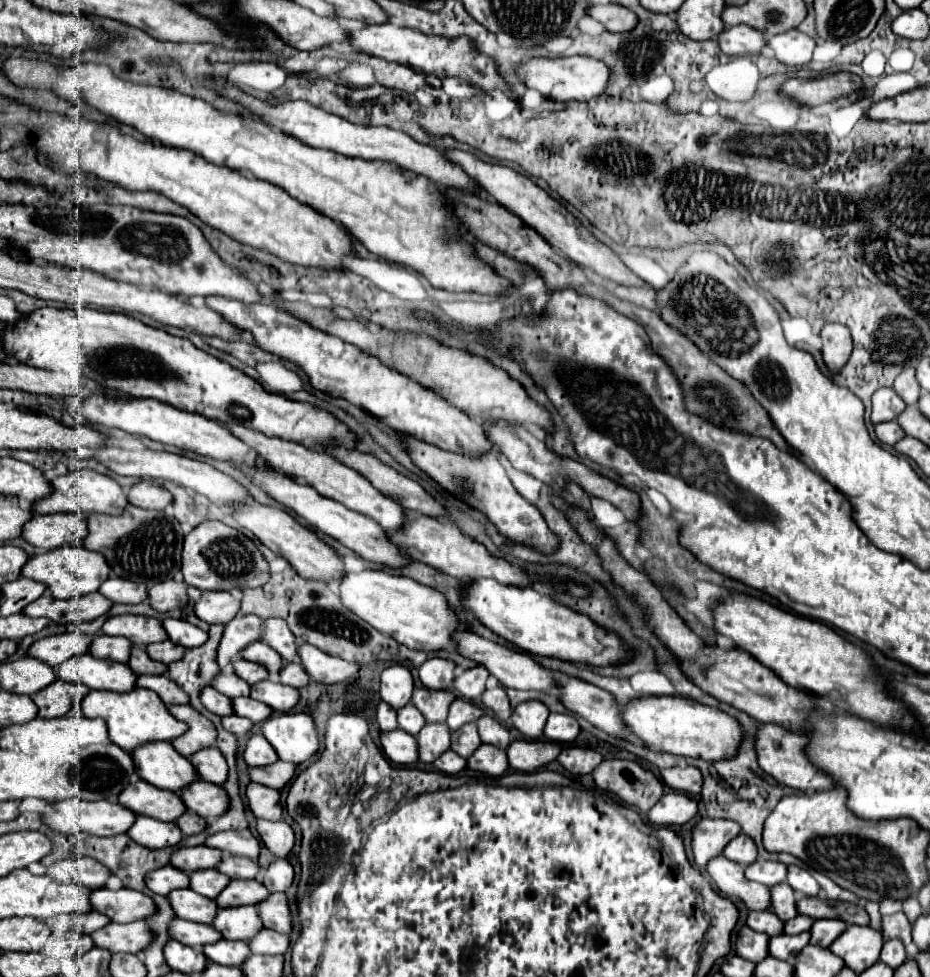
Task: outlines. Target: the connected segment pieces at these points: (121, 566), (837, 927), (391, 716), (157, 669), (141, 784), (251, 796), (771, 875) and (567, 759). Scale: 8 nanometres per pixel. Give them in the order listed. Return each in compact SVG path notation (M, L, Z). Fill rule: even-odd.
M127 505L121 515L91 513L87 515L89 533L83 545L89 551L101 553L109 567L111 575L155 585L165 579L171 579L181 567L181 549L183 549L183 531L175 517L169 517L165 511L147 511L135 505Z
M815 921L811 927L811 945L821 945L821 947L829 947L829 941L833 941L833 937L837 937L837 933L845 931L845 921Z
M381 701L377 705L377 723L379 723L381 731L397 729L397 713L389 705L385 705L385 701Z
M133 645L131 647L131 657L129 657L129 663L127 663L131 669L133 669L133 673L137 673L137 675L143 675L143 673L153 673L153 675L159 675L159 673L163 673L163 669L165 669L165 665L163 663L157 663L157 661L153 661L149 655L147 655L147 651L145 649L141 649L141 647L137 647L137 645Z
M143 779L129 783L117 799L133 813L147 815L159 821L175 821L181 813L185 813L185 805L177 791L159 789Z
M249 783L245 789L245 797L249 803L249 809L253 811L255 817L259 819L269 819L277 821L281 819L281 805L279 805L279 791L269 789L265 785Z
M757 859L755 863L745 867L745 877L749 881L757 881L763 885L777 885L785 881L785 865L777 863L777 861L765 861L765 859Z
M565 747L557 761L563 765L563 769L567 769L573 775L585 775L591 773L601 761L603 757L593 751L593 749L581 749L581 747Z

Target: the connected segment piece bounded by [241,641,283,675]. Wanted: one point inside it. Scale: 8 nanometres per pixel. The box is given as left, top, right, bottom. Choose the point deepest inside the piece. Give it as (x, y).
(259, 652)

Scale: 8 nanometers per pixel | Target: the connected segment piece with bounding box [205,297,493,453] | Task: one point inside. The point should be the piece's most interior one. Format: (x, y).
(338, 369)

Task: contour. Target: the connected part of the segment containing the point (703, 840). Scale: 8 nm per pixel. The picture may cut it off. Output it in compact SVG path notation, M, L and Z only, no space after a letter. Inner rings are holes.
M699 819L691 831L691 847L693 859L701 873L705 873L705 861L709 857L717 857L725 845L741 831L741 827L727 819Z

